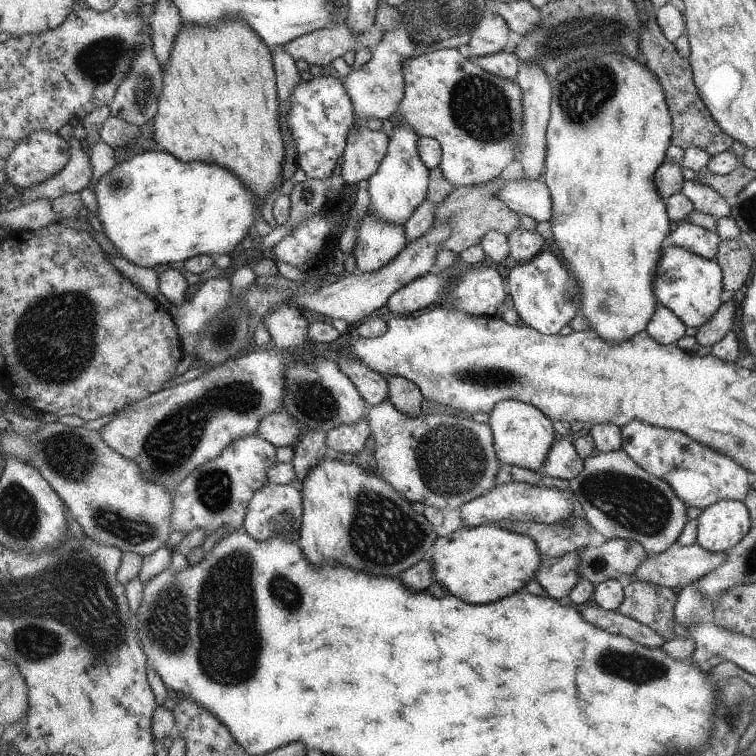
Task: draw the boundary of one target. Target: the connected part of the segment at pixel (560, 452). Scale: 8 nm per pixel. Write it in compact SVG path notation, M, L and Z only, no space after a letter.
M561 438L548 448L542 468L548 476L570 480L582 472L584 459L576 452L573 443Z

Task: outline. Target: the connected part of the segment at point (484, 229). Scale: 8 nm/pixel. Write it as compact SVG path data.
M499 178L490 181L488 187L482 185L458 187L444 202L437 205L433 224L438 226L438 222L452 218L452 228L454 228L450 232L450 238L444 242L444 250L450 250L450 252L456 252L460 255L463 250L470 248L470 246L481 244L481 240L487 232L498 231L508 235L516 228L519 229L520 217L518 214L502 198L496 196L498 188L506 180L510 179Z

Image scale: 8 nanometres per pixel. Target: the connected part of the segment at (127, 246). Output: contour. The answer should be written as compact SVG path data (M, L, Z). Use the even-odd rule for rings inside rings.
M166 150L131 153L96 184L96 195L99 221L118 252L138 266L159 268L160 272L168 264L186 263L197 256L228 255L241 244L247 245L252 226L264 229L262 211L266 198L260 198L252 186L244 186L238 174L232 174L228 166L218 166L216 162L184 162Z

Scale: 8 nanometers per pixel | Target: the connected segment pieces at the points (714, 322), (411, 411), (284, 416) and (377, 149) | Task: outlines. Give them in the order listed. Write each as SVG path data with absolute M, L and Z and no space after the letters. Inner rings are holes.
M728 298L720 306L718 312L706 325L702 325L694 338L700 346L713 346L723 340L734 328L734 315L736 313L734 300Z
M386 376L385 379L388 382L388 400L396 410L411 415L412 418L420 416L423 396L418 386L404 376Z
M283 410L264 417L257 431L262 438L281 447L293 447L302 432L302 424Z
M364 125L351 128L340 168L345 183L358 185L376 174L386 156L388 138L384 130L374 131Z

